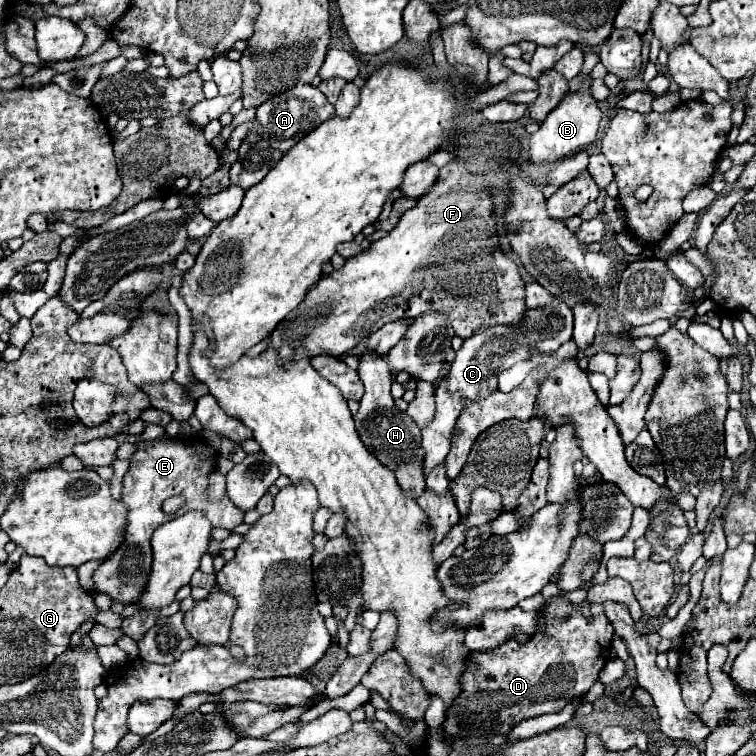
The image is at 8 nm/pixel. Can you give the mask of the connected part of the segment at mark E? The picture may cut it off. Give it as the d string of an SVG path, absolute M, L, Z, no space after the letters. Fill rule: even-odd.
M160 436L156 440L140 440L136 442L136 452L130 456L130 470L124 476L124 490L122 502L128 508L128 524L126 536L120 548L96 570L94 574L94 590L108 592L110 598L120 600L124 604L132 604L138 600L140 592L144 590L152 566L152 550L150 538L152 532L190 510L200 510L208 516L214 528L232 530L234 526L242 524L244 514L232 506L232 500L224 496L218 502L208 500L208 476L216 470L218 452L210 444L192 438L170 438ZM170 496L186 496L186 504L176 514L166 514L162 510L162 502Z

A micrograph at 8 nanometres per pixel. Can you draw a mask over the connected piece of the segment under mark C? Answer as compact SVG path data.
M554 296L556 306L552 310L530 308L524 314L524 322L520 326L486 326L476 330L472 338L466 338L462 348L456 352L454 362L450 364L448 374L440 380L436 388L436 414L434 420L422 428L422 446L426 450L424 456L424 472L428 474L436 464L440 464L448 450L454 436L454 424L462 410L462 400L482 400L488 394L498 390L498 374L520 360L528 360L532 350L540 350L540 354L552 354L564 342L572 340L572 308L564 306L560 298Z

